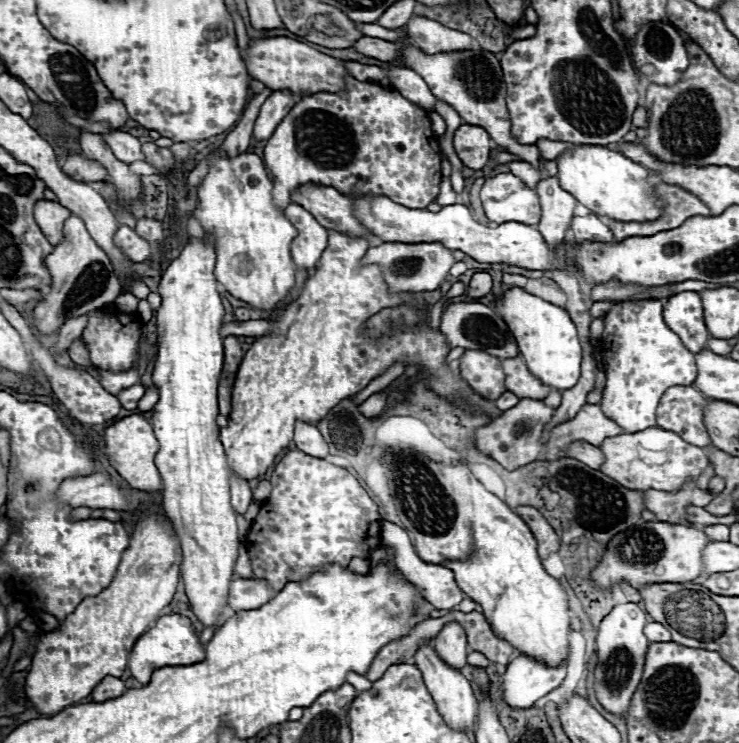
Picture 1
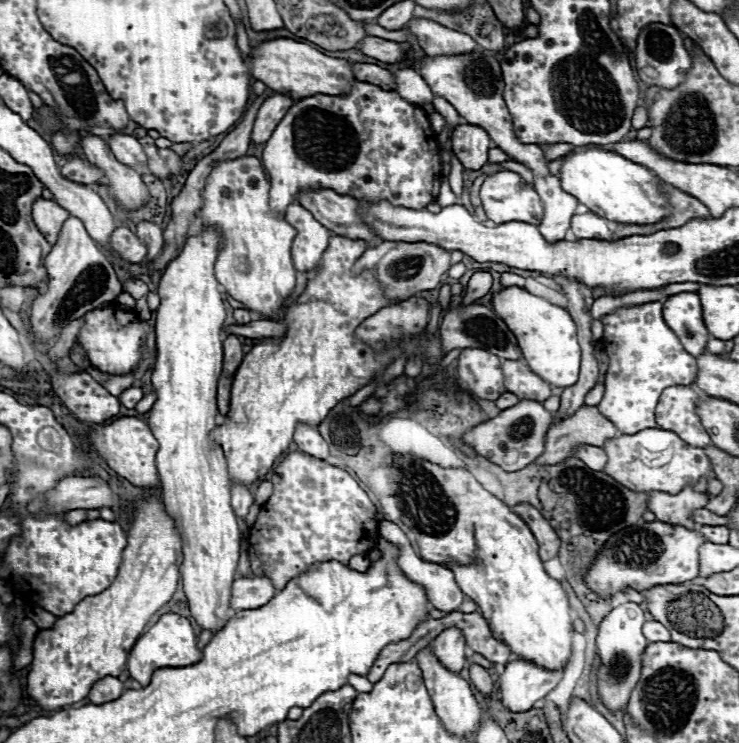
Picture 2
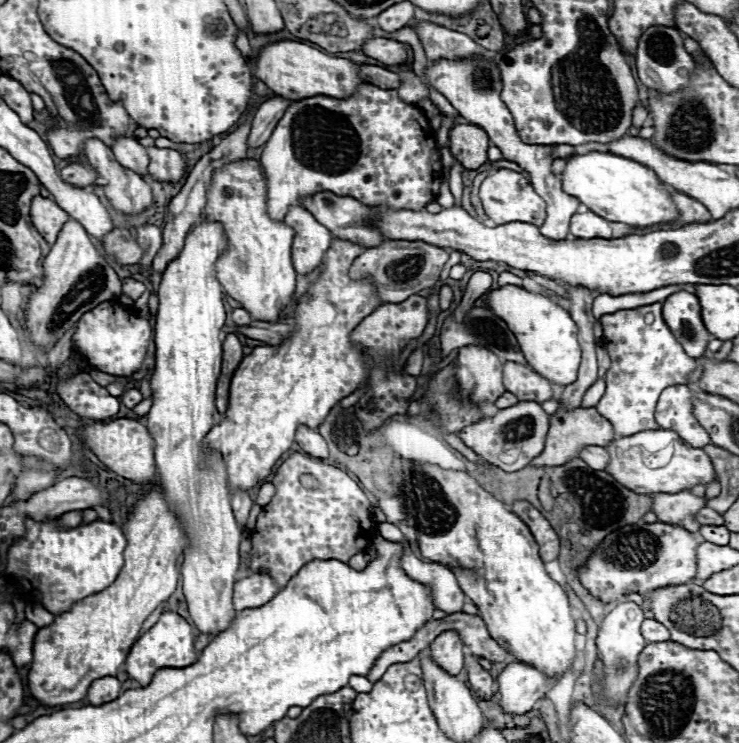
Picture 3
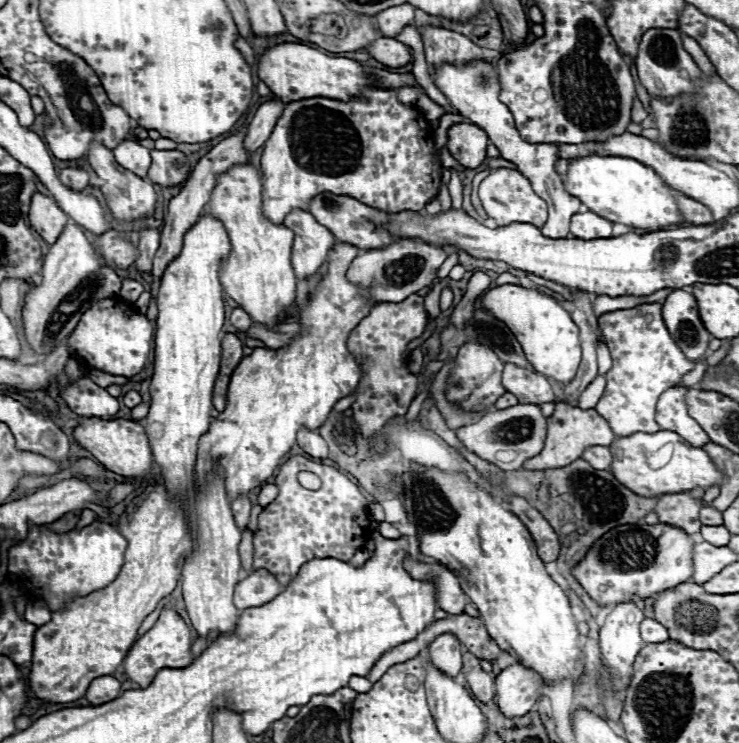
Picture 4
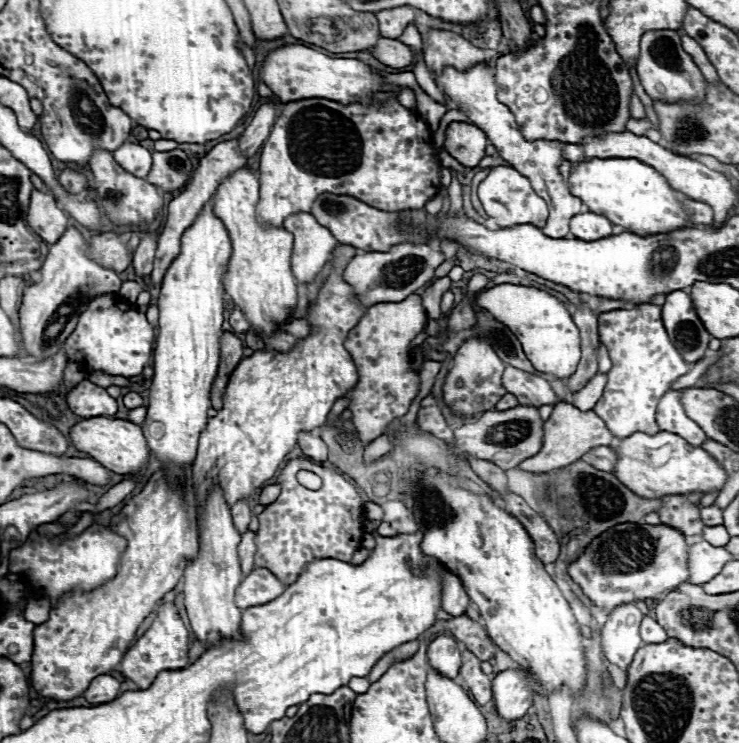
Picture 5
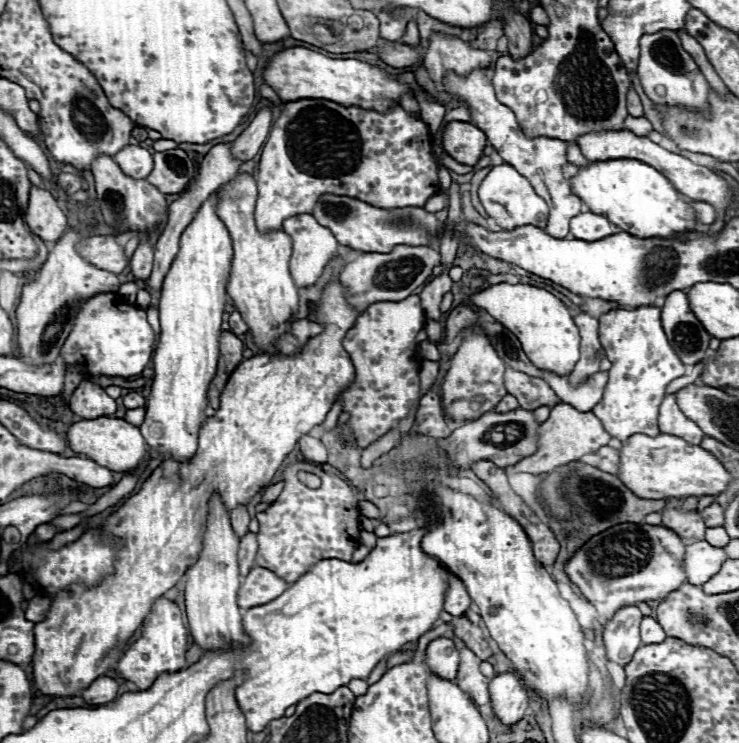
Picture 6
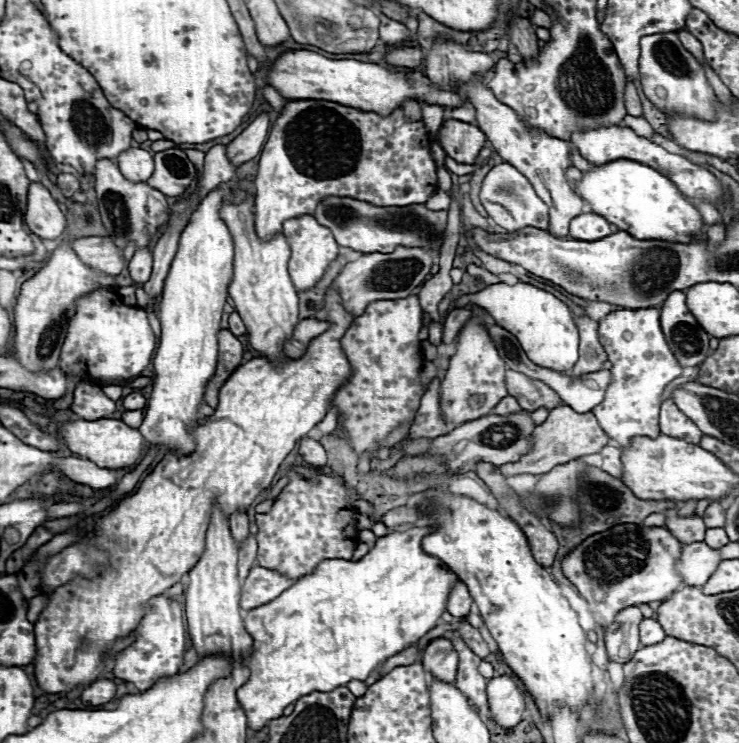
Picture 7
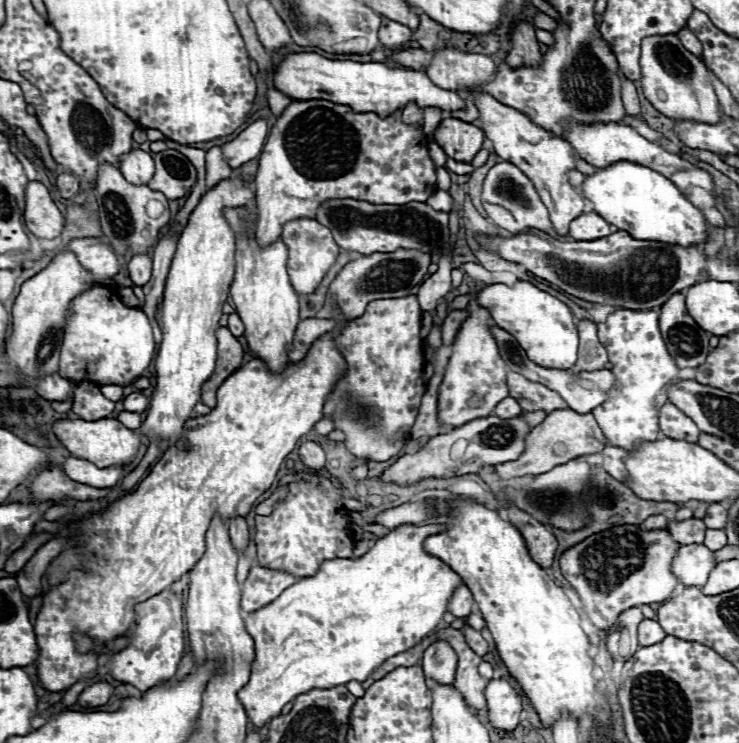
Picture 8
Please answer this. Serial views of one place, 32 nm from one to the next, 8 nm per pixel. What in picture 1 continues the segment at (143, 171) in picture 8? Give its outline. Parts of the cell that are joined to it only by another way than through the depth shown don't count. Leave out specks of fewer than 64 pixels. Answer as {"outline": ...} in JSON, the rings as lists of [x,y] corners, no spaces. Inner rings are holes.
{"outline":[[[110,130],[104,134],[106,144],[112,148],[114,156],[122,162],[136,162],[144,160],[144,154],[140,150],[140,140],[128,132],[122,130]]]}

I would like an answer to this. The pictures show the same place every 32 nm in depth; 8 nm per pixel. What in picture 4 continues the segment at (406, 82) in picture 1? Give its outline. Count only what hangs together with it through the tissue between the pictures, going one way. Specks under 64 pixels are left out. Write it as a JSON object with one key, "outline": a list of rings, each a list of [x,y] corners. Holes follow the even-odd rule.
{"outline":[[[416,82],[414,86],[402,86],[402,88],[398,88],[398,98],[400,98],[400,102],[404,102],[404,104],[408,104],[408,106],[414,106],[416,104],[416,100],[420,98],[420,94],[426,94],[424,92],[424,88]]]}

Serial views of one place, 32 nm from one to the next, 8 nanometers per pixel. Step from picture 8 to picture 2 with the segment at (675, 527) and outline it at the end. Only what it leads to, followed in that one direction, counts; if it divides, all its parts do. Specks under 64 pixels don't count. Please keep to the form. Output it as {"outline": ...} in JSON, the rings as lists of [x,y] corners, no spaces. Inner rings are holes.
{"outline":[[[686,486],[678,494],[668,492],[648,492],[650,504],[648,510],[656,514],[656,520],[668,524],[680,524],[690,530],[698,530],[702,525],[690,520],[690,512],[694,508],[704,508],[710,500],[706,492],[696,492],[692,486]]]}

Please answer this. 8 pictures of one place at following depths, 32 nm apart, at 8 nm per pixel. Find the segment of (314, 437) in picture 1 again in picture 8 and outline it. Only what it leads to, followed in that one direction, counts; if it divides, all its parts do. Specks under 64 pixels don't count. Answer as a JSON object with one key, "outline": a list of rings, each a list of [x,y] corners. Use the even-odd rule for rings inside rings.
{"outline":[[[306,440],[300,444],[300,458],[304,462],[306,468],[310,470],[322,470],[324,468],[324,462],[326,462],[326,456],[324,456],[324,450],[318,442],[312,442],[312,440]]]}

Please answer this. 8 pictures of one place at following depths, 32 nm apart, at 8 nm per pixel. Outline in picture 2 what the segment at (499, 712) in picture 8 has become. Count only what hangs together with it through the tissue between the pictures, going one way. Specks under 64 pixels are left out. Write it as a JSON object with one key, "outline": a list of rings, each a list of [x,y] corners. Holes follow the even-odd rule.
{"outline":[[[518,658],[506,664],[500,676],[500,700],[512,712],[526,712],[562,680],[564,670],[546,670],[530,660]]]}

